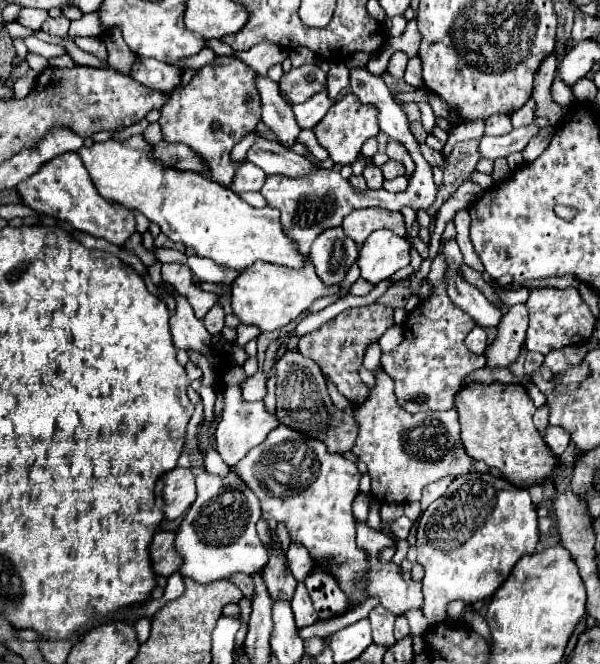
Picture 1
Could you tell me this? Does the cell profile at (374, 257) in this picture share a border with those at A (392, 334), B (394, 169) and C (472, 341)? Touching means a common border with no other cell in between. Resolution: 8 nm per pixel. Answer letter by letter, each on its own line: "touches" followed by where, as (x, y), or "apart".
A: apart
B: apart
C: apart

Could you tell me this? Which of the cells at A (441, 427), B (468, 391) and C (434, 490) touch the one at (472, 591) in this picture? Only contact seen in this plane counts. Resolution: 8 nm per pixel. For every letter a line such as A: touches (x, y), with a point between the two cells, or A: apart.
A: touches (463, 474)
B: touches (508, 480)
C: touches (438, 497)

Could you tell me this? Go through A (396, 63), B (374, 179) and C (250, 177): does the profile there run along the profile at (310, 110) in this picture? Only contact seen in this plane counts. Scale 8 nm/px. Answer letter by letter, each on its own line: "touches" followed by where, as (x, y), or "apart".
A: apart
B: apart
C: apart

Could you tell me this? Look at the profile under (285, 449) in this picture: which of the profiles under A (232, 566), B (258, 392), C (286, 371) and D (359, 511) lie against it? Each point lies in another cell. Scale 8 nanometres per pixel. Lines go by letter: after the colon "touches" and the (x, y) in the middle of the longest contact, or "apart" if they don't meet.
A: touches (249, 489)
B: apart
C: touches (311, 437)
D: touches (351, 506)

